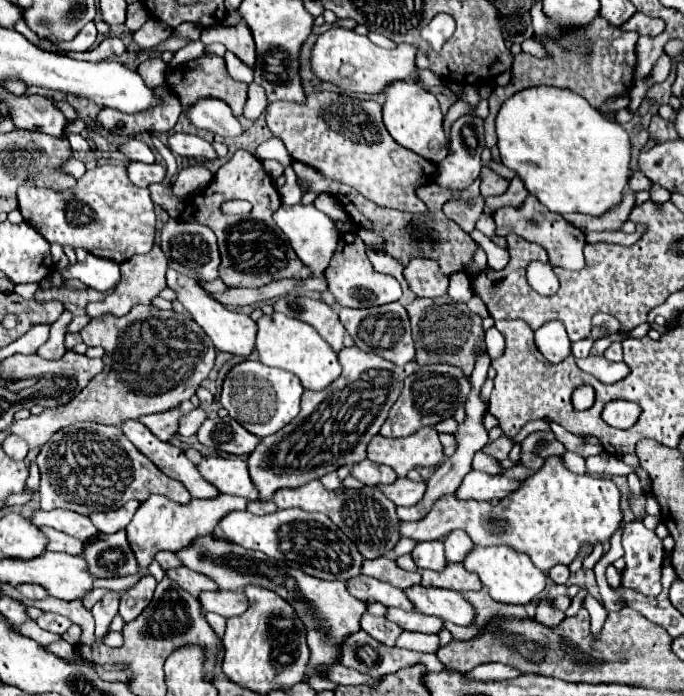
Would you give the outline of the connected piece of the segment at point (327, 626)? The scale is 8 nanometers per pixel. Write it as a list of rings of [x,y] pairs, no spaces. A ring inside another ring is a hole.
[[[211,534],[197,536],[187,548],[181,548],[179,552],[175,552],[175,556],[179,556],[179,560],[187,568],[209,576],[221,590],[243,590],[249,584],[257,584],[285,598],[295,608],[303,624],[307,624],[307,642],[311,648],[311,664],[307,666],[309,668],[307,676],[313,676],[319,664],[337,662],[337,648],[343,642],[343,636],[361,628],[359,618],[363,616],[367,604],[353,598],[347,592],[345,582],[341,580],[327,582],[315,576],[307,576],[299,568],[279,564],[261,552],[247,550],[227,538],[215,538]]]

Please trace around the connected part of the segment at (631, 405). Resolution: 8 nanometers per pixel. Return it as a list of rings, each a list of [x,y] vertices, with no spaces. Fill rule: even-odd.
[[[613,400],[603,408],[603,420],[613,428],[631,428],[641,414],[641,408],[635,402]]]

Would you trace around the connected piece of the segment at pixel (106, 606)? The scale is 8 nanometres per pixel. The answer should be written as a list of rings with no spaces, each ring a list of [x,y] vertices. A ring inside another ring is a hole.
[[[109,592],[103,600],[99,600],[93,608],[91,608],[91,614],[95,618],[95,640],[103,640],[103,636],[107,634],[109,630],[109,624],[113,620],[113,616],[117,614],[117,608],[119,608],[119,592]]]

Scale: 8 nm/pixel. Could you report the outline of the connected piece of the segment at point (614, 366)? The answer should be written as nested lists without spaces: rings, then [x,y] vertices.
[[[587,356],[583,360],[577,360],[577,366],[595,376],[603,384],[615,384],[623,380],[629,374],[629,366],[623,362],[611,362],[605,356]]]

